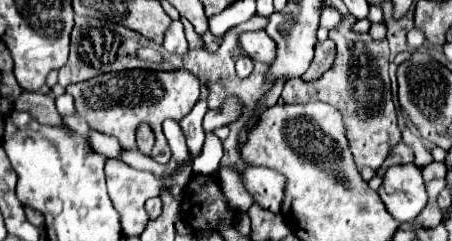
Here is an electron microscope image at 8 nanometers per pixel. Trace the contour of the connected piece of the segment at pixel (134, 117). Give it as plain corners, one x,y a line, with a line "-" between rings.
128,70
110,72
90,78
82,84
72,84
66,92
74,98
76,114
82,116
90,128
116,136
124,150
136,150
136,126
148,122
156,134
152,158
156,162
170,160
170,146
162,136
162,122
166,118
184,118
200,96
200,82
186,70
176,72
150,72
150,70

